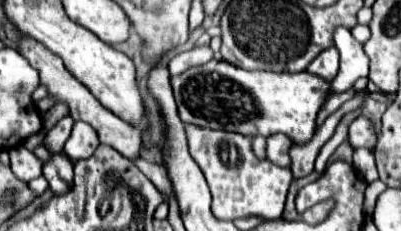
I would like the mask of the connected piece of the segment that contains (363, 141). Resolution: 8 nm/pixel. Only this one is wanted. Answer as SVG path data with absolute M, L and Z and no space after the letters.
M356 118L350 124L348 140L350 140L352 148L372 148L376 144L376 136L374 136L374 128L372 128L370 120L368 118Z

